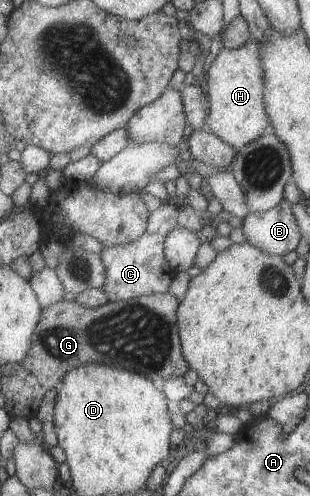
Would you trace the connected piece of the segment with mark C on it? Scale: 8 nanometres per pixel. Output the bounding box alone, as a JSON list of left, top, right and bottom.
[101,202,179,301]

